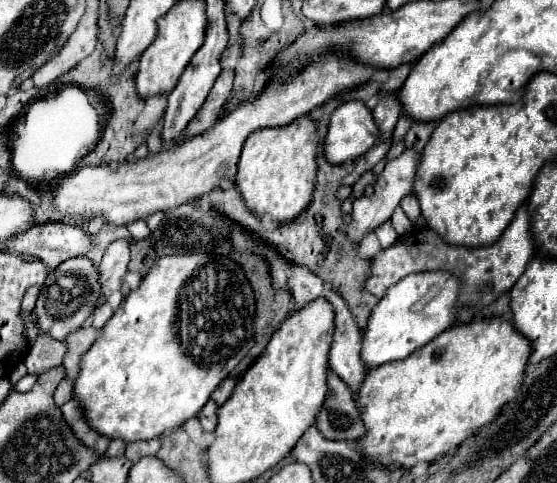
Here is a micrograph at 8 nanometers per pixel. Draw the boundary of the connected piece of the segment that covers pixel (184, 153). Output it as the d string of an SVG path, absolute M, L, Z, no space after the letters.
M328 56L328 60L320 60L320 64L312 64L312 68L304 68L300 76L292 76L288 84L272 84L272 88L264 88L252 100L224 114L212 130L188 138L184 144L166 148L154 156L148 154L144 160L124 162L116 172L110 166L84 166L60 178L58 186L50 188L56 194L56 206L72 218L102 216L110 224L130 224L138 218L148 218L154 212L166 212L188 200L196 200L216 188L222 178L234 180L242 144L252 132L286 126L316 106L322 106L342 90L366 84L374 72L376 68L344 64L344 60L336 60L336 56Z

